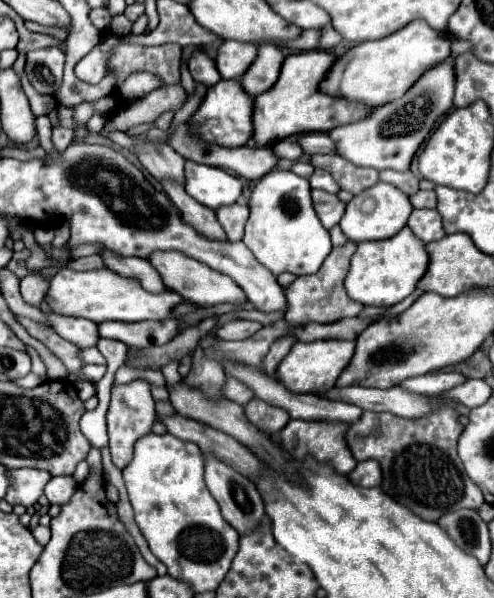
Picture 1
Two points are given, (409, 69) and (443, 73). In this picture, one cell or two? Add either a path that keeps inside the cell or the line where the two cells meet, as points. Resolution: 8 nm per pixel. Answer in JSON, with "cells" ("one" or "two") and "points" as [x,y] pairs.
{"cells":"two","points":[[410,89],[414,87],[414,84],[418,83],[418,80],[421,80],[421,77],[427,71],[430,71],[430,68],[441,64],[451,55]]}

